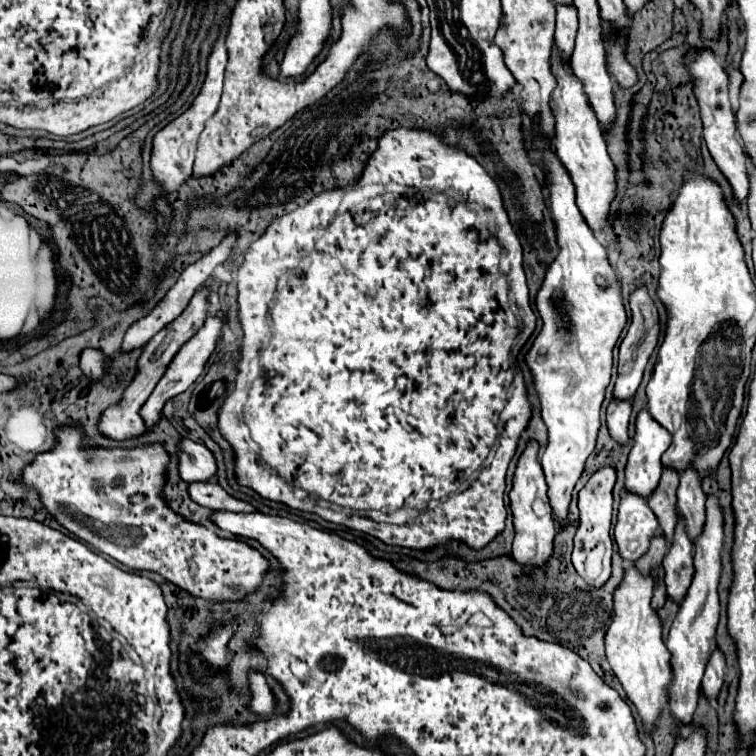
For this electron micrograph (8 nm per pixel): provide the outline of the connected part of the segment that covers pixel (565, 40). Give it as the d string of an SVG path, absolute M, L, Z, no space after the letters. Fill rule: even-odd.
M557 5L557 29L555 29L555 45L561 49L561 57L569 61L577 35L577 9L571 5Z

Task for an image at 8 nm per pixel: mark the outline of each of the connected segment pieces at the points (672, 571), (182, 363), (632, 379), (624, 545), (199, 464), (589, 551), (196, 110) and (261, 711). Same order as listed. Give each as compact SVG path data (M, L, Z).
M681 519L669 545L669 553L663 559L663 569L667 597L675 603L681 603L693 579L693 545L685 533L685 525Z
M207 317L205 323L203 323L203 327L181 347L181 351L177 351L177 357L173 357L173 361L169 363L165 375L163 375L161 381L157 383L157 387L155 387L155 391L151 393L149 401L145 401L145 405L141 407L141 417L143 417L143 421L145 421L147 431L155 429L155 425L161 421L161 409L163 409L165 401L169 401L169 399L173 399L175 395L179 395L179 393L183 393L185 389L189 389L189 385L195 383L195 379L203 373L203 367L205 367L209 355L215 351L215 345L217 345L217 339L219 339L219 335L221 335L221 327L223 327L223 325L225 325L225 321L223 321L221 317Z
M637 289L631 297L629 297L629 307L631 307L631 325L629 331L619 347L619 375L617 375L617 383L615 383L615 391L613 395L617 399L631 399L643 379L643 371L647 367L647 361L659 341L661 335L661 325L659 325L659 311L649 295L647 289Z
M625 493L615 525L615 543L621 557L627 563L635 563L649 549L649 541L657 533L659 523L653 511L649 511L647 501L633 493Z
M181 439L177 449L179 449L179 453L177 453L179 477L185 483L209 481L215 475L215 471L217 471L215 457L211 455L211 451L205 445L195 443L191 439Z
M603 465L597 469L587 485L579 491L579 529L575 535L575 547L573 547L573 565L577 573L591 585L601 587L609 575L611 575L611 513L613 513L613 485L617 481L615 465Z
M229 25L221 27L221 37L213 47L213 53L209 57L209 65L207 65L207 79L203 83L203 89L199 93L199 97L195 99L195 103L191 105L189 111L185 111L181 117L177 117L175 121L171 121L163 131L159 131L155 135L153 141L153 157L151 157L151 169L155 173L157 183L165 189L165 191L177 191L177 187L181 183L187 181L187 177L193 173L193 161L195 161L195 149L197 149L197 139L199 133L205 127L205 121L217 111L219 107L219 99L221 99L221 89L223 89L223 71L227 65L227 51L225 51L225 35L227 35Z
M251 671L249 679L251 679L251 703L249 703L249 709L253 713L257 713L257 715L263 715L263 717L271 715L273 709L275 709L275 697L267 687L265 675L259 673L259 671Z

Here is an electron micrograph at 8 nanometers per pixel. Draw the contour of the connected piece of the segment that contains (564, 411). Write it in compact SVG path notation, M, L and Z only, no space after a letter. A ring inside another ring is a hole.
M551 147L539 151L549 165L549 207L557 227L559 255L549 265L545 281L537 293L537 309L543 319L543 329L527 353L527 365L533 371L541 415L549 431L549 443L543 451L549 505L555 527L565 527L575 483L585 471L587 457L595 449L601 425L599 411L611 379L613 347L627 323L627 315L621 301L621 287L615 269L607 259L607 251L595 239L575 205L575 191L569 173ZM597 275L603 275L609 281L607 289L601 289L595 283Z

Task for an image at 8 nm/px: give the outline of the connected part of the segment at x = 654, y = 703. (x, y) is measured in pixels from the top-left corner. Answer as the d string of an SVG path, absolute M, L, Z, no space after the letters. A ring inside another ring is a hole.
M635 567L625 569L623 583L613 595L615 617L605 637L607 661L623 685L627 697L639 711L639 717L645 723L647 733L653 733L653 725L659 719L663 707L667 707L667 687L673 679L673 671L669 665L669 651L661 637L661 621L657 611L651 607L653 581L643 577Z

